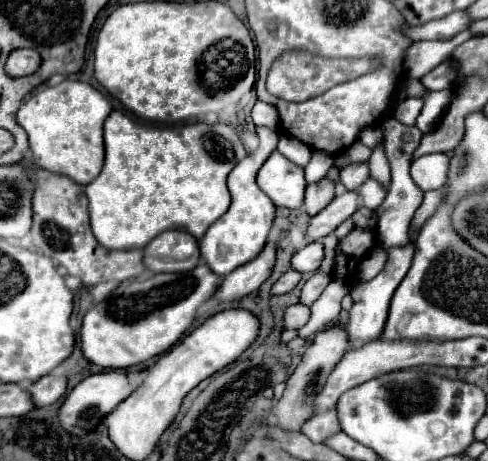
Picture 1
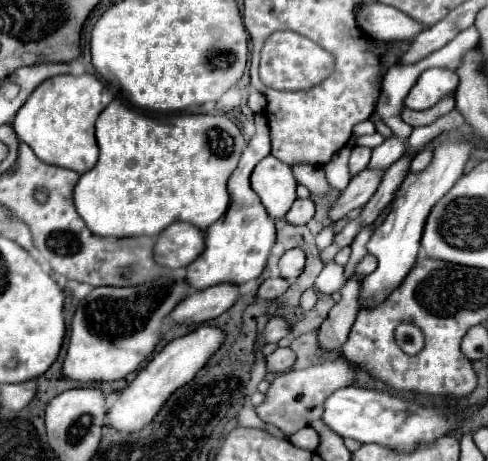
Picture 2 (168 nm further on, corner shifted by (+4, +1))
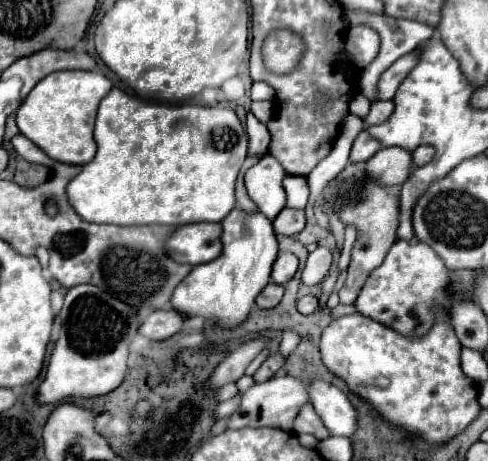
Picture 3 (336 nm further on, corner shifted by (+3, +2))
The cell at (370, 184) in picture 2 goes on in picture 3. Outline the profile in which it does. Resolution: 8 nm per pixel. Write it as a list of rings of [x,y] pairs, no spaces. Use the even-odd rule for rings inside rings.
[[[383,147],[367,161],[367,175],[387,187],[403,185],[411,175],[411,151],[403,147]]]

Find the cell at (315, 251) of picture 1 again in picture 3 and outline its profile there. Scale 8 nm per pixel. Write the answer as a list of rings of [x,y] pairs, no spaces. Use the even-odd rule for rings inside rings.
[[[281,253],[281,255],[277,257],[277,261],[273,263],[271,281],[273,281],[273,283],[277,283],[277,285],[287,283],[287,281],[295,275],[297,265],[299,265],[297,257],[291,257],[291,253]]]

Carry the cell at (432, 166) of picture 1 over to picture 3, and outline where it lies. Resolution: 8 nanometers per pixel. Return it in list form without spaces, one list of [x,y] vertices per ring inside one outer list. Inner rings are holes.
[[[421,145],[419,149],[413,151],[413,163],[415,163],[415,167],[427,165],[433,159],[433,155],[435,155],[435,149],[431,145]]]

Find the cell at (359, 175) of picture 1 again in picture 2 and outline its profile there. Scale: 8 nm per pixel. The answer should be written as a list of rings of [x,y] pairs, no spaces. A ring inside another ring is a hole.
[[[354,146],[352,150],[352,156],[350,156],[350,174],[356,176],[358,172],[366,170],[368,162],[370,162],[370,148],[360,148],[360,146]]]

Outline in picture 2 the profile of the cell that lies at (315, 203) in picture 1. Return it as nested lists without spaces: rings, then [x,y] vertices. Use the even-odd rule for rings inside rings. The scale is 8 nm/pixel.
[[[298,198],[292,204],[290,212],[286,214],[286,220],[290,224],[306,224],[314,216],[314,212],[316,212],[316,204],[310,198]]]

